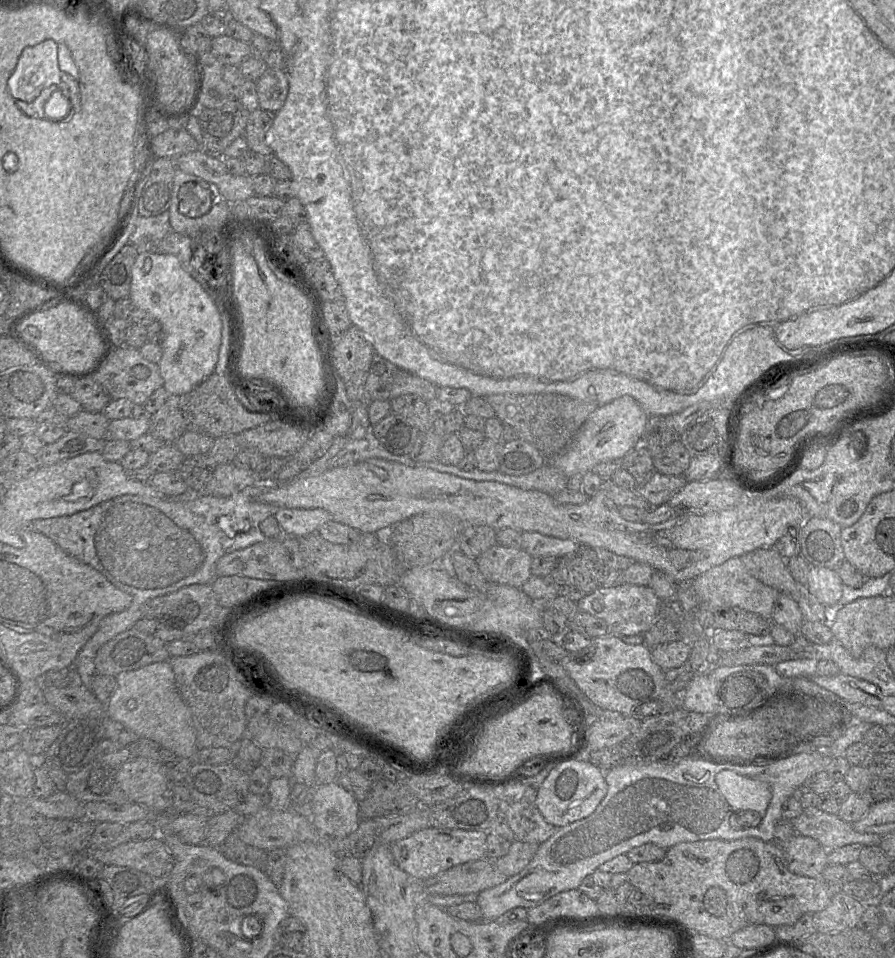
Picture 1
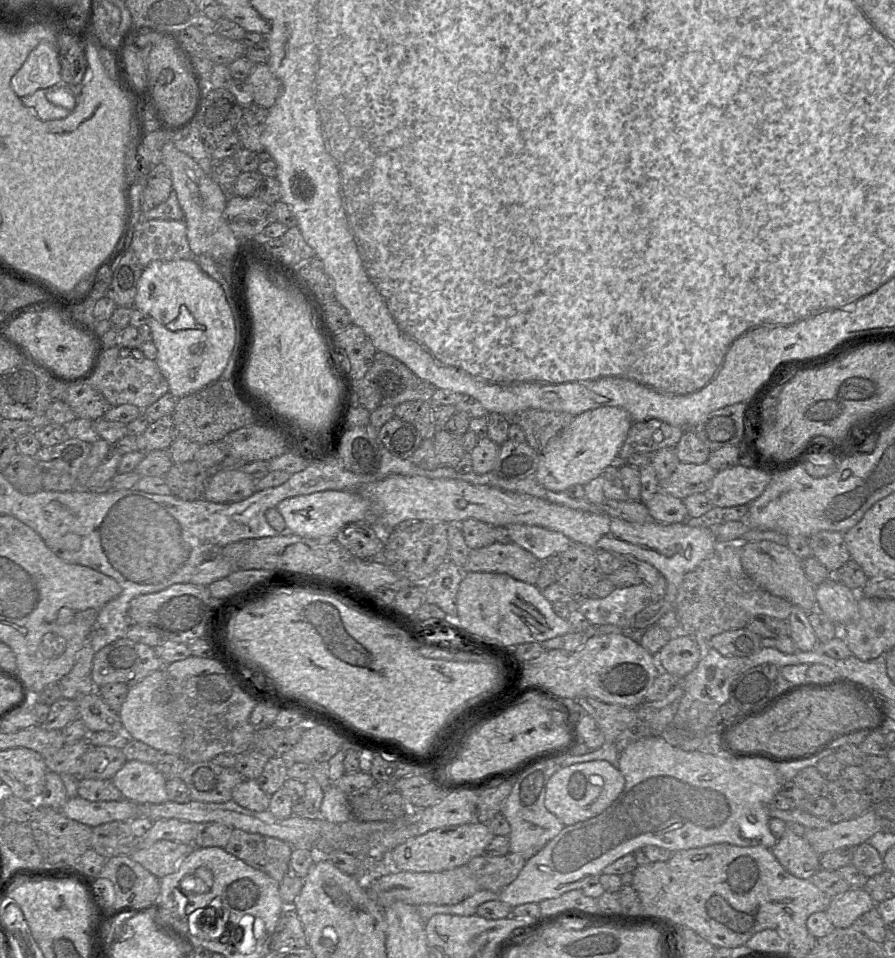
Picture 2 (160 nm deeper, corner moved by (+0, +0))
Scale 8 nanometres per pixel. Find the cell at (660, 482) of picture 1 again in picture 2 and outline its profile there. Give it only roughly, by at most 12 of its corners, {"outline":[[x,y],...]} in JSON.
{"outline":[[680,462],[658,492],[680,499],[704,493],[716,473],[707,463]]}

